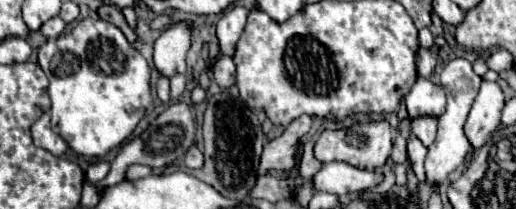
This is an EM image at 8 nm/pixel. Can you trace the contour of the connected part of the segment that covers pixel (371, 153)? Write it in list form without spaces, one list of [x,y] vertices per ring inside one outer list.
[[[378,121],[378,123],[356,123],[350,129],[340,129],[340,131],[324,131],[320,135],[320,139],[316,141],[314,147],[314,157],[322,163],[330,163],[330,161],[344,161],[352,167],[360,167],[360,169],[380,169],[384,167],[386,159],[390,157],[390,149],[392,149],[392,129],[388,125],[388,121]]]

